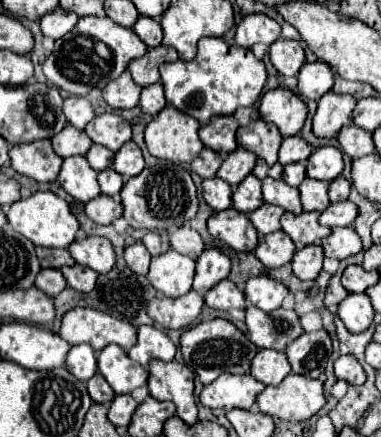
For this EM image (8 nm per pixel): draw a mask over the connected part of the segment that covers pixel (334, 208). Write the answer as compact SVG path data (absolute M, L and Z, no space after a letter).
M352 201L330 203L328 209L320 215L320 223L326 227L350 227L358 217L358 207Z

